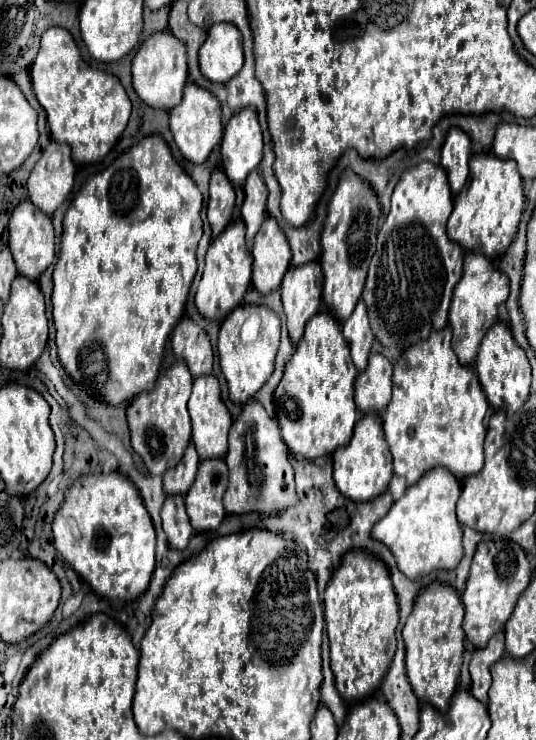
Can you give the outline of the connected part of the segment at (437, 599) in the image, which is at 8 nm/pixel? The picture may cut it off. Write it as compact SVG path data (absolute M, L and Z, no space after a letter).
M442 582L430 584L416 598L414 610L404 626L406 642L406 670L408 680L420 702L428 702L440 712L448 710L450 698L458 688L462 654L464 654L464 632L462 632L464 606L458 592Z

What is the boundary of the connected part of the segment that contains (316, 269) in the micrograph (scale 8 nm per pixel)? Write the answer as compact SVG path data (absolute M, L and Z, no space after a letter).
M318 262L290 266L282 280L282 304L288 318L288 336L294 344L300 342L306 322L320 310L322 284L324 276Z

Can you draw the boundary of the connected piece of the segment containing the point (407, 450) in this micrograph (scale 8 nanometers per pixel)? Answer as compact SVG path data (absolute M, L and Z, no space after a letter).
M446 326L440 332L432 332L428 340L420 340L418 344L410 346L404 356L394 364L392 376L392 400L382 414L382 428L384 438L390 446L394 458L394 474L404 478L408 486L416 484L424 472L442 466L448 468L458 480L480 472L484 464L484 416L488 412L488 400L476 380L472 368L464 368L454 350L452 350L452 328Z

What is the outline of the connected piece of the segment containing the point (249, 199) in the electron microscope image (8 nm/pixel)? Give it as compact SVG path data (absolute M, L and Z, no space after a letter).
M252 170L246 180L246 186L244 186L244 204L240 210L242 222L246 226L248 248L252 248L252 240L254 240L260 224L268 218L266 198L268 198L268 190L262 180L262 174L258 170Z

